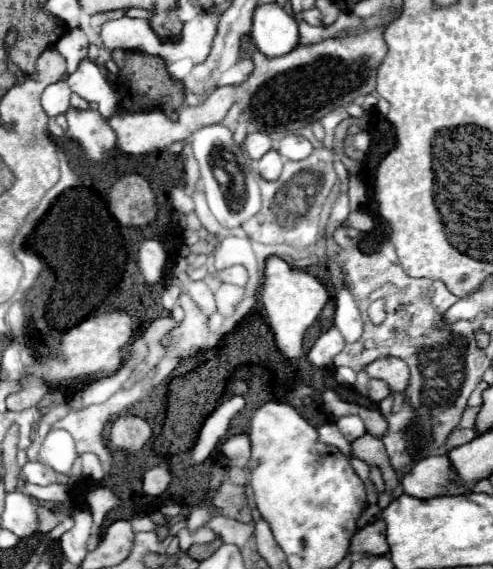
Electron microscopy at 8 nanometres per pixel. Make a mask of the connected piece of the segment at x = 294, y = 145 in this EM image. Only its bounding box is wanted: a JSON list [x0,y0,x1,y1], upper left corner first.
[278,134,314,160]

